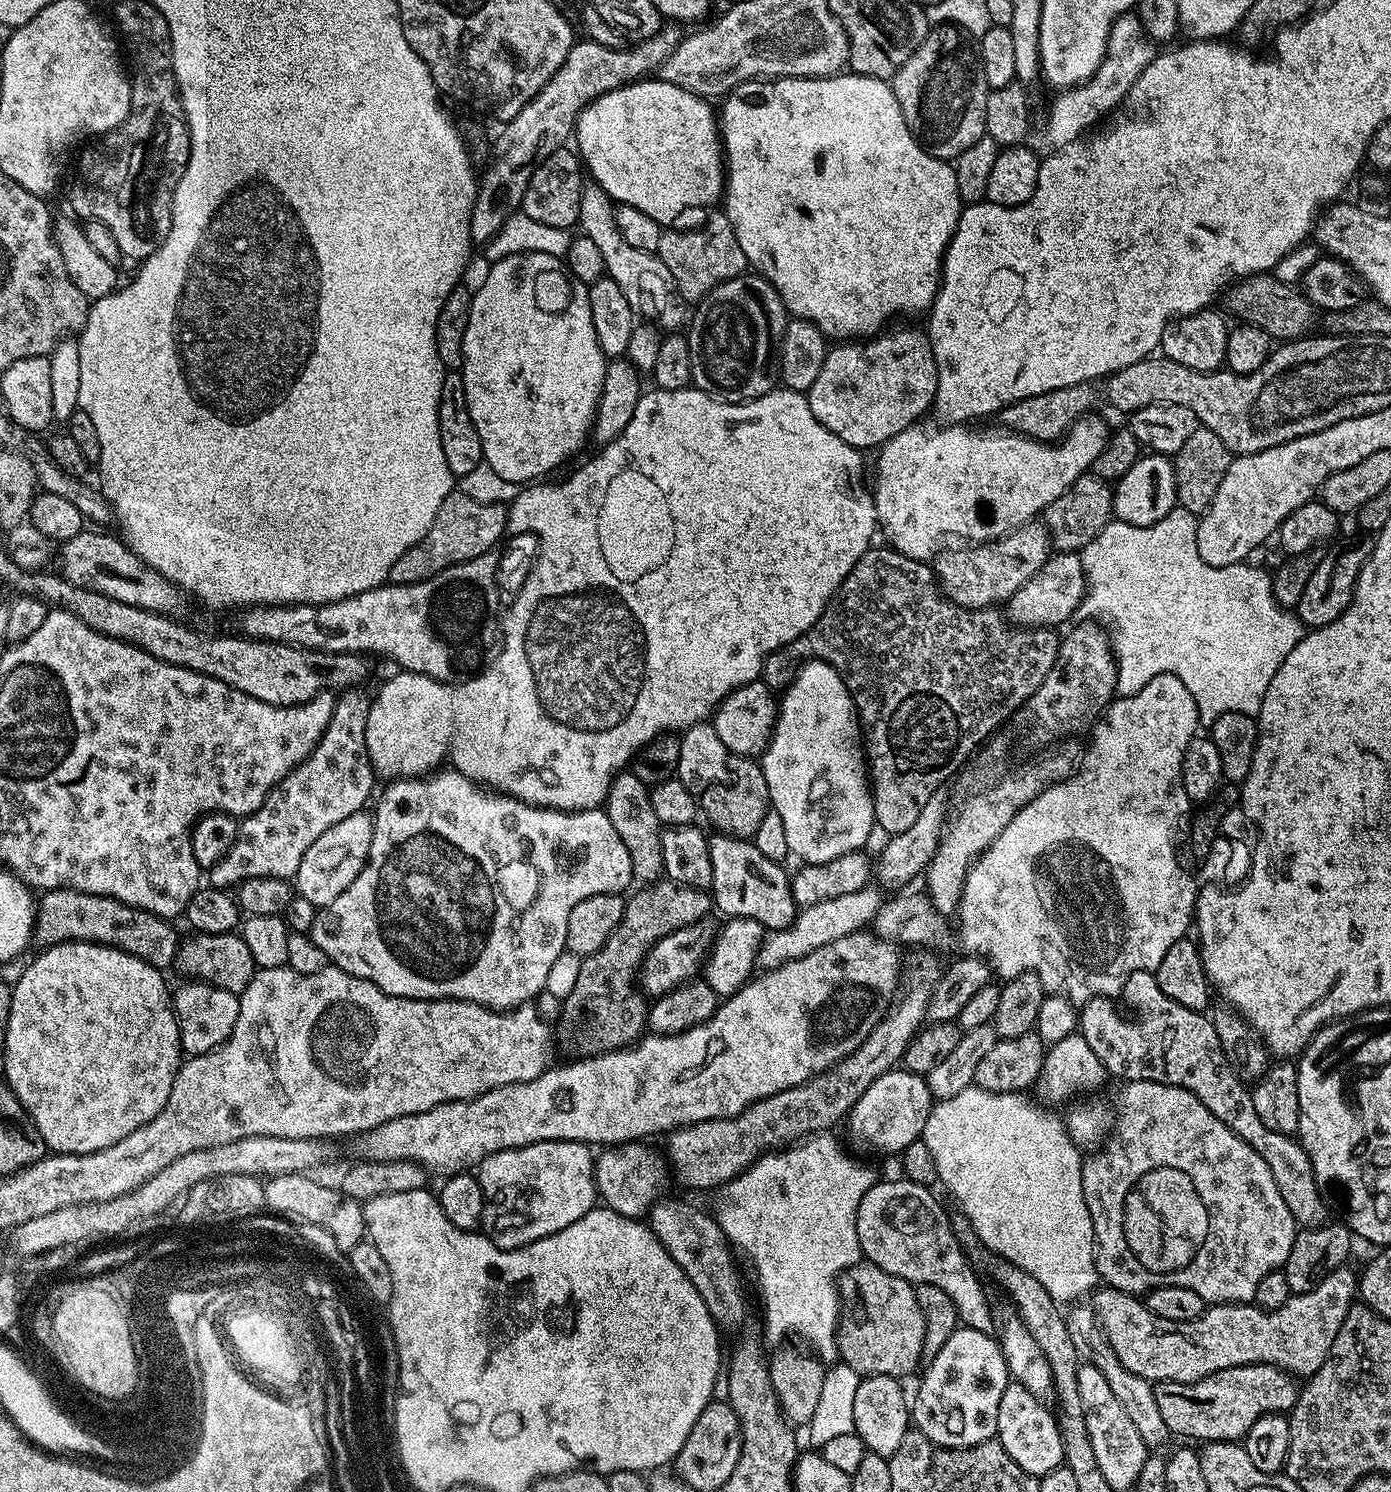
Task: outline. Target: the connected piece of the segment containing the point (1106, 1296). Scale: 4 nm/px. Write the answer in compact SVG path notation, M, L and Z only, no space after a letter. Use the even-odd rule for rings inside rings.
M1348 1266L1335 1268L1329 1276L1322 1278L1318 1286L1314 1286L1314 1290L1289 1296L1288 1301L1273 1312L1257 1308L1252 1302L1214 1304L1205 1307L1204 1313L1196 1320L1170 1322L1166 1318L1158 1318L1158 1314L1150 1311L1147 1303L1133 1293L1120 1292L1116 1288L1107 1286L1097 1287L1091 1293L1090 1307L1095 1310L1100 1329L1106 1334L1110 1346L1114 1346L1114 1354L1118 1354L1122 1366L1126 1366L1130 1374L1138 1374L1156 1384L1198 1382L1212 1372L1243 1364L1272 1364L1284 1372L1291 1372L1293 1377L1307 1378L1316 1373L1326 1362L1330 1346L1334 1346L1334 1338L1338 1338L1338 1330L1354 1303L1354 1297L1358 1292L1358 1276L1350 1269Z

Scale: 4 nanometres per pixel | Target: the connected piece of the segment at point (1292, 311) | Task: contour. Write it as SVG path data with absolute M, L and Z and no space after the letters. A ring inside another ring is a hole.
M1274 274L1245 276L1233 283L1223 297L1228 307L1229 317L1237 316L1237 321L1263 328L1273 341L1287 342L1307 337L1312 328L1312 319L1317 319L1318 312L1299 287L1283 284ZM1228 296L1228 297L1227 297ZM1225 299L1225 300L1224 300ZM1232 315L1232 316L1231 316Z

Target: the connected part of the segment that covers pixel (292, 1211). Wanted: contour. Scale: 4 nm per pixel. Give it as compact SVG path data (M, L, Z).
M303 1172L267 1177L263 1181L267 1211L287 1221L301 1220L302 1223L309 1224L312 1230L328 1232L346 1254L354 1246L358 1246L360 1240L365 1239L364 1204L347 1196L339 1187L331 1188L314 1177L315 1175Z

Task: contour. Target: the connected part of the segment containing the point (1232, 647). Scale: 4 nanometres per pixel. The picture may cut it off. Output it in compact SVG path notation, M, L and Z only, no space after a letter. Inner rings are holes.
M1176 506L1172 512L1166 514L1161 521L1145 528L1135 528L1117 519L1113 519L1105 528L1097 534L1086 547L1080 549L1078 555L1082 562L1082 570L1086 581L1086 591L1084 594L1083 611L1092 612L1091 619L1099 624L1108 634L1108 639L1112 641L1112 655L1116 657L1116 691L1120 696L1133 696L1146 686L1152 678L1158 678L1160 674L1174 674L1190 690L1194 702L1198 706L1200 723L1210 726L1222 714L1236 711L1238 714L1246 714L1257 717L1260 714L1262 698L1266 698L1266 690L1270 686L1270 678L1278 674L1278 666L1298 646L1298 642L1305 636L1306 629L1300 617L1295 611L1286 609L1279 604L1272 593L1272 577L1266 571L1255 568L1252 562L1241 562L1230 566L1210 566L1198 554L1198 542L1196 541L1197 517L1185 508Z

